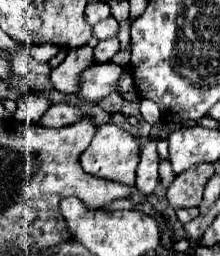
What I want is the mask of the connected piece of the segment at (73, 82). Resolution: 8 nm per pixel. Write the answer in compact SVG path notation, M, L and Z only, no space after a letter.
M84 45L84 47L76 47L72 51L68 51L66 59L52 69L50 79L54 83L54 87L64 93L64 95L78 95L80 93L80 75L84 73L86 67L92 67L96 61L92 61L92 47Z

